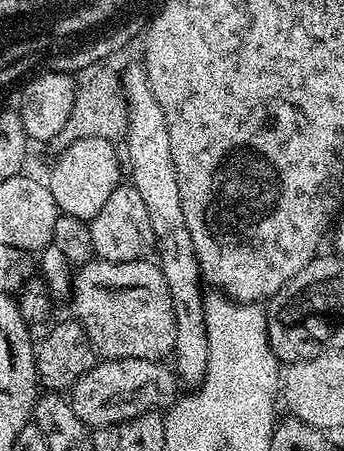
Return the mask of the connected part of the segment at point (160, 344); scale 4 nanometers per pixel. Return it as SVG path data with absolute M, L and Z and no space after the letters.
M95 258L73 273L73 315L82 324L99 357L158 362L173 353L176 314L173 312L172 295L159 265L150 262L146 258L132 262L108 262Z

